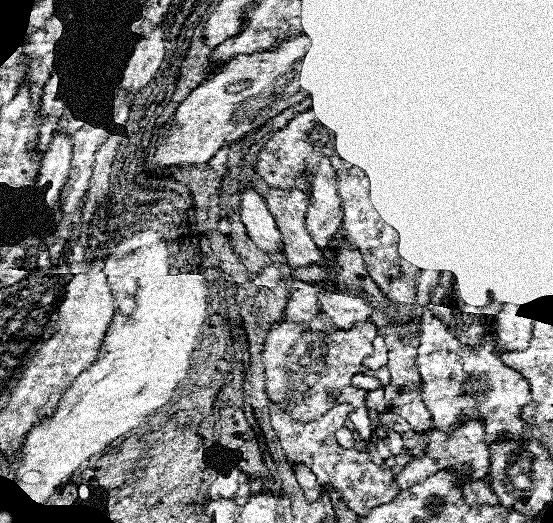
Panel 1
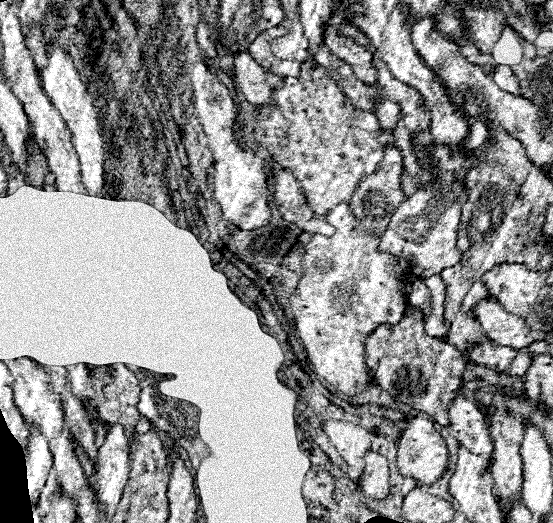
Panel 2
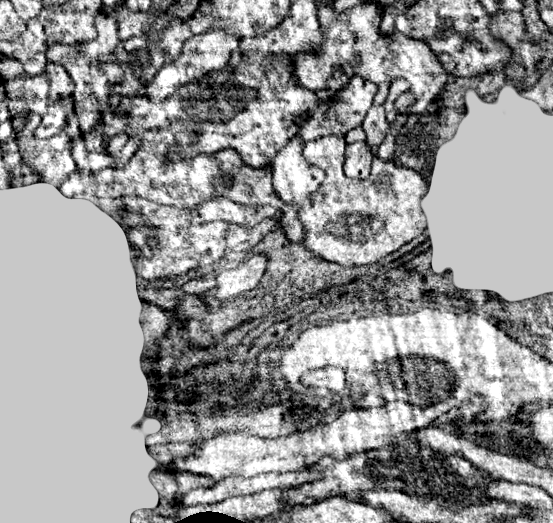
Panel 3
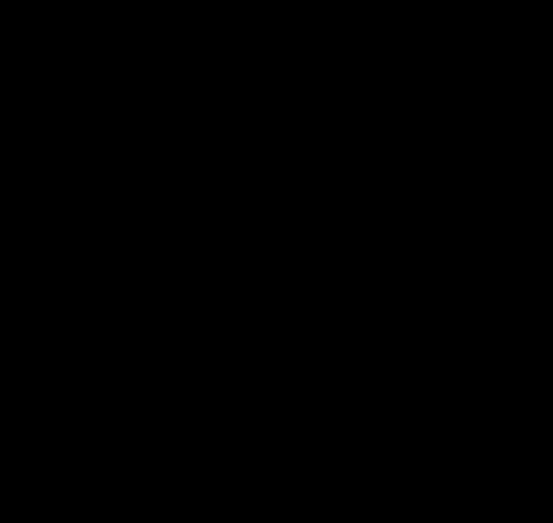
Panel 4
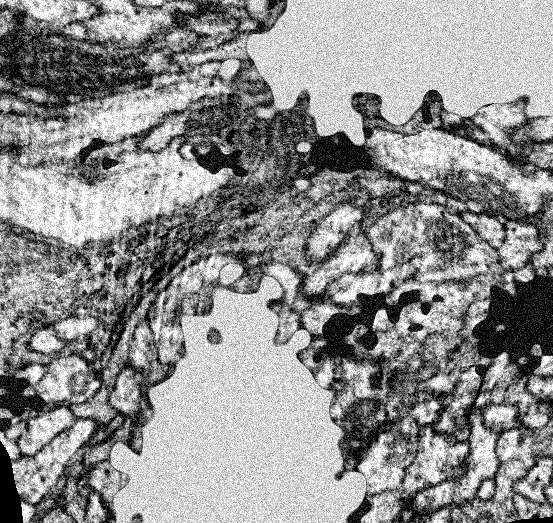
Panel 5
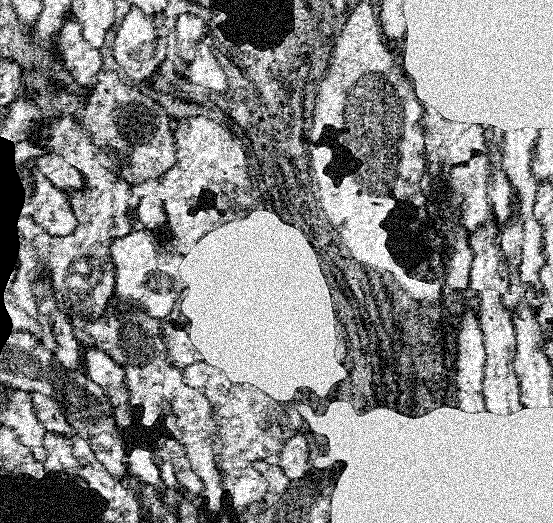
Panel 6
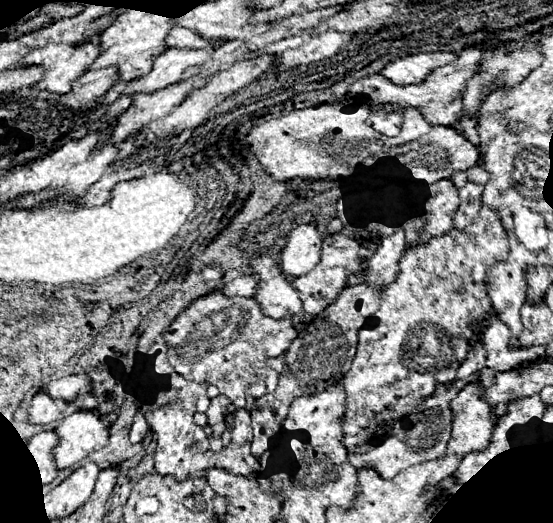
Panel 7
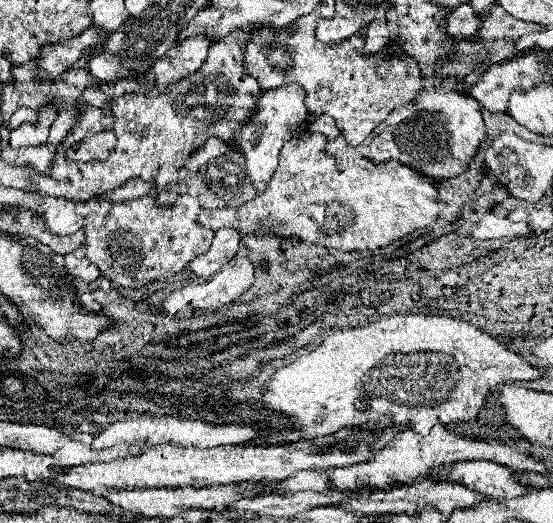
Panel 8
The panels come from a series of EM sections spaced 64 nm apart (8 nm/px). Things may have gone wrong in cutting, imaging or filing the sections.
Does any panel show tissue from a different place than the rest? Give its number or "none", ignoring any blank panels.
none

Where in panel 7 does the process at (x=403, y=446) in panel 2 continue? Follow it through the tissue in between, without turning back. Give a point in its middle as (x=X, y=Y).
(x=83, y=434)

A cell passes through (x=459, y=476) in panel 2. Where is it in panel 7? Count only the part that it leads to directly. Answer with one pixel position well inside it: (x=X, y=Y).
(x=72, y=492)

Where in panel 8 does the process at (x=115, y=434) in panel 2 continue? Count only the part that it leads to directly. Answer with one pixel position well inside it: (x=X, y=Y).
(x=486, y=478)

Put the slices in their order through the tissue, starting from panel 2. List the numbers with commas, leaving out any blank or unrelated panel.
2, 6, 8, 3, 5, 1, 7

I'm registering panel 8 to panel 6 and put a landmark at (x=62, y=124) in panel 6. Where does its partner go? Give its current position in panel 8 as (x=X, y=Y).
(x=405, y=76)

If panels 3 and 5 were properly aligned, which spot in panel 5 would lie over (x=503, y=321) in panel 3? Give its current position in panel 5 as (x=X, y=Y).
(x=44, y=243)

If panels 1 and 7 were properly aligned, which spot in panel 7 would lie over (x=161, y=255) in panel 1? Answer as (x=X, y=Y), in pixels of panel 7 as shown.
(x=194, y=207)

